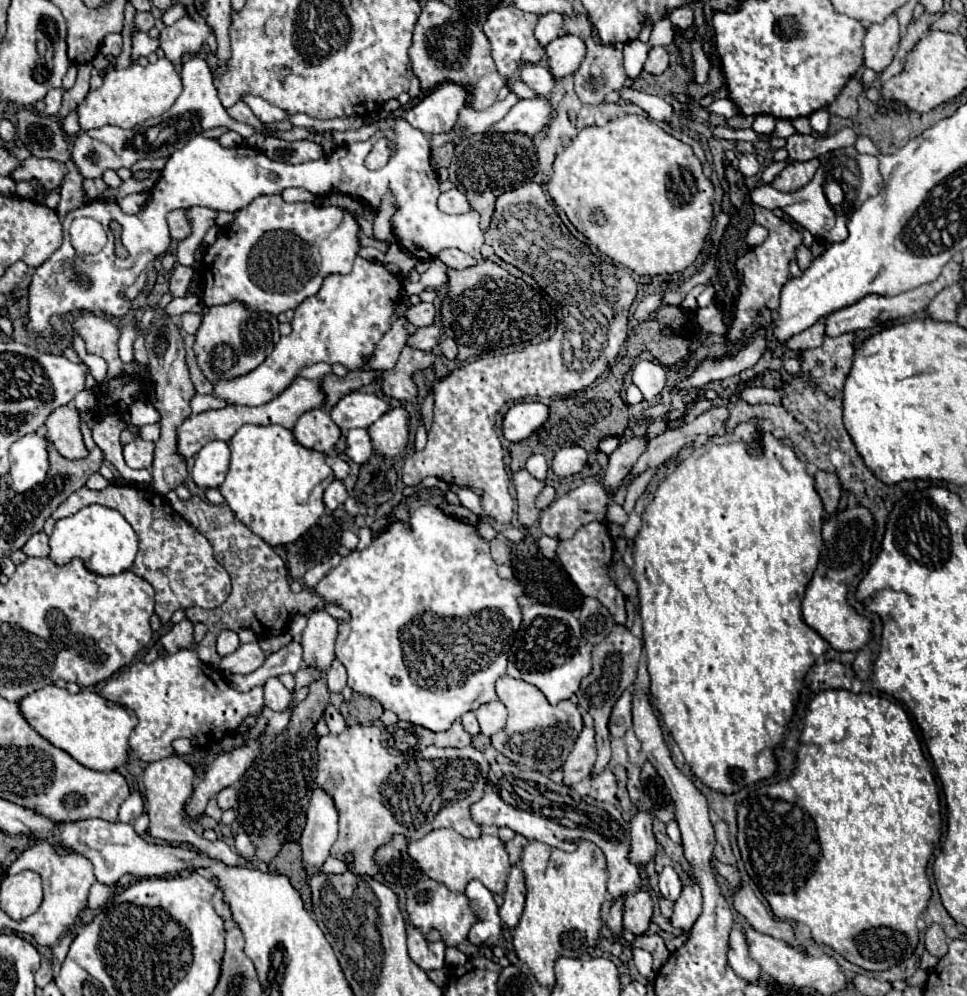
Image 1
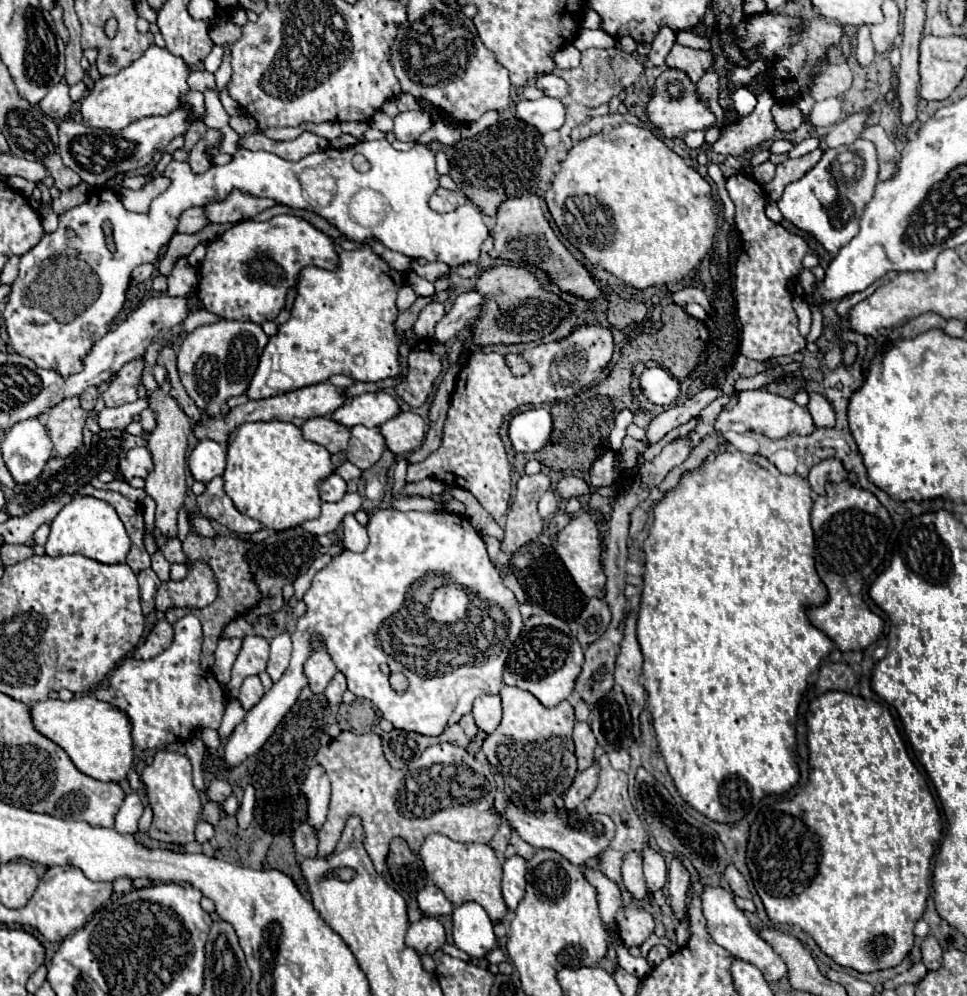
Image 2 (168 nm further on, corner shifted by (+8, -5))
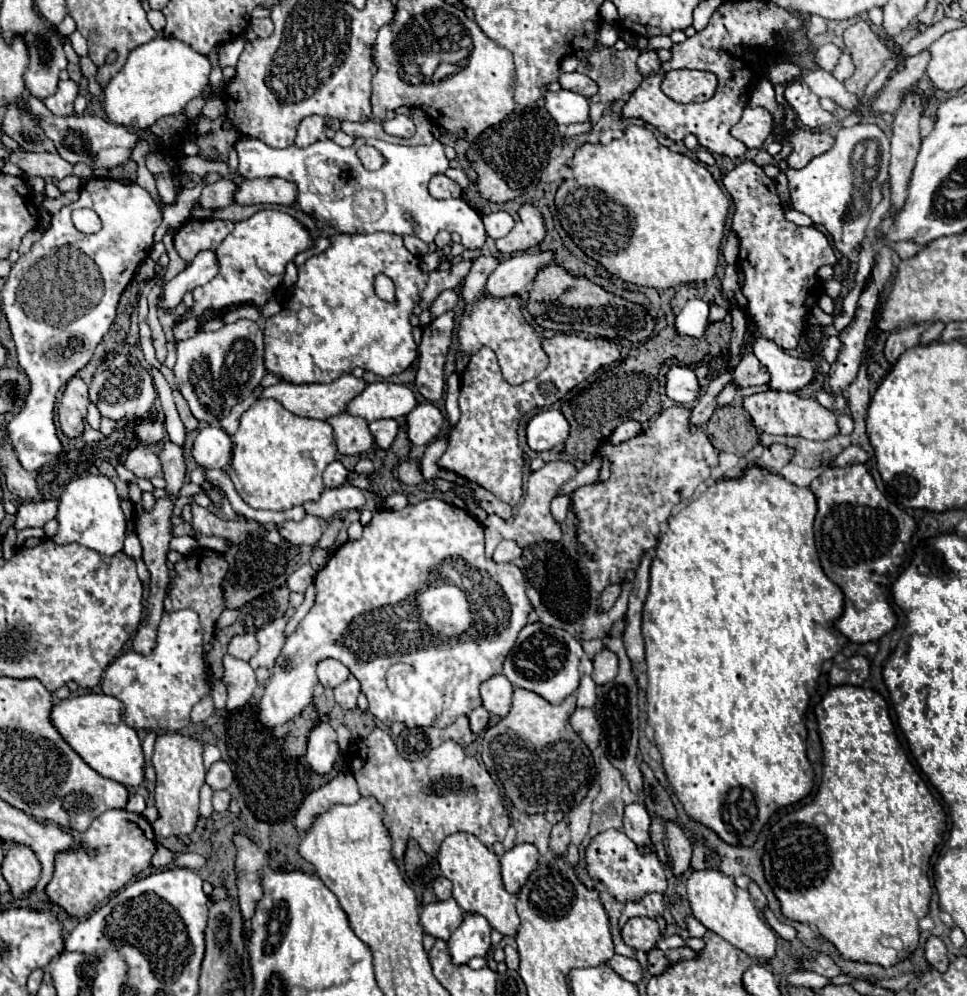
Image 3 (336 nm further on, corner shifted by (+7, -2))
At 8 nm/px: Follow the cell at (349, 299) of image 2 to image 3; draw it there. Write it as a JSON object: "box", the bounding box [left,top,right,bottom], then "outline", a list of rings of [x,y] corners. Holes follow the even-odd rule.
{"box":[265,234,427,384],"outline":[[[335,234],[329,250],[311,256],[299,266],[293,296],[285,308],[265,320],[265,368],[291,384],[333,382],[355,368],[363,368],[381,378],[401,374],[417,358],[409,316],[417,304],[427,274],[421,272],[417,256],[405,246],[401,236],[375,234]],[[385,274],[395,284],[397,306],[375,294],[375,278]]]}

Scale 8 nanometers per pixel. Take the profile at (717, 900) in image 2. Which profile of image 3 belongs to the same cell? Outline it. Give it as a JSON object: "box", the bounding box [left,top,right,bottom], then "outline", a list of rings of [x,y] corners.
{"box":[687,870,775,960],"outline":[[[719,870],[713,872],[693,872],[687,880],[687,894],[691,902],[693,914],[699,918],[699,922],[719,934],[723,940],[727,940],[737,950],[743,950],[753,960],[771,960],[775,956],[775,932],[769,924],[759,916],[759,910],[749,900],[747,890],[741,890],[735,886],[731,876],[721,874]]]}

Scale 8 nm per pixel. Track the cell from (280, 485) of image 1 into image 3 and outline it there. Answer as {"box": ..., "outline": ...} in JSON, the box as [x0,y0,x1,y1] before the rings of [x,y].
{"box":[229,400,337,512],"outline":[[[257,400],[241,416],[241,426],[233,436],[229,476],[237,494],[251,508],[283,512],[321,498],[325,490],[321,474],[335,456],[337,446],[327,422],[295,416],[277,404],[277,400]]]}

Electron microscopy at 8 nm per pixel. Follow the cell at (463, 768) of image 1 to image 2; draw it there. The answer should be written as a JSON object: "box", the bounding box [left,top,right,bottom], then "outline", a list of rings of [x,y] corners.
{"box":[316,731,500,873],"outline":[[[344,731],[328,747],[318,749],[316,761],[326,769],[330,783],[332,783],[332,797],[330,797],[326,824],[318,831],[318,857],[328,857],[334,851],[334,847],[340,839],[340,833],[346,825],[346,819],[350,815],[358,815],[362,819],[364,835],[366,835],[364,845],[372,857],[378,873],[386,871],[388,847],[394,837],[406,839],[410,849],[414,853],[418,853],[422,841],[430,833],[440,833],[440,835],[446,835],[460,843],[490,843],[490,839],[494,837],[494,833],[498,829],[500,815],[494,807],[496,785],[486,775],[486,769],[482,767],[482,763],[478,763],[462,747],[456,747],[450,743],[440,743],[440,745],[428,747],[422,753],[422,757],[410,765],[410,781],[408,781],[408,771],[398,771],[398,769],[390,767],[390,763],[384,757],[382,739],[376,733],[356,735],[352,731]]]}

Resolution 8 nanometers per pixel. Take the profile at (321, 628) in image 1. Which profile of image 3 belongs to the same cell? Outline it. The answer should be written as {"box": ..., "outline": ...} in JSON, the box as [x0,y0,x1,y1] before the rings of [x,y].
{"box":[317,658,349,688],"outline":[[[331,658],[327,660],[321,660],[317,664],[317,678],[319,678],[319,684],[325,686],[325,688],[335,688],[339,686],[341,682],[345,682],[349,678],[349,670],[341,664],[341,662],[335,662]]]}

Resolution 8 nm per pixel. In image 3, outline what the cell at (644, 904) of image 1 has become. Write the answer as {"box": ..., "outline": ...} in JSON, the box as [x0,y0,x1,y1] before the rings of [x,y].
{"box":[621,916,661,952],"outline":[[[643,916],[643,918],[629,918],[621,930],[621,936],[627,946],[649,952],[655,946],[655,942],[661,938],[661,932],[653,918]]]}

